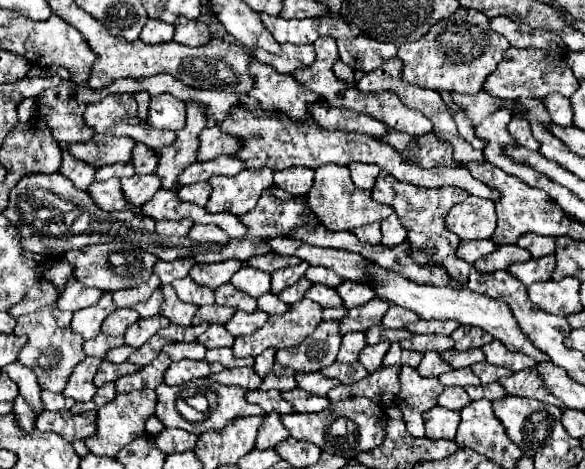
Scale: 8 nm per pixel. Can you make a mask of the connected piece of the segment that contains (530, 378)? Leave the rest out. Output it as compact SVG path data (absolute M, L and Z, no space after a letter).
M521 370L521 372L513 372L511 376L503 376L503 378L499 378L499 384L507 390L509 396L535 398L535 400L551 402L551 404L557 404L559 408L563 408L563 402L559 398L551 396L543 388L543 384L539 384L539 378L531 370Z

